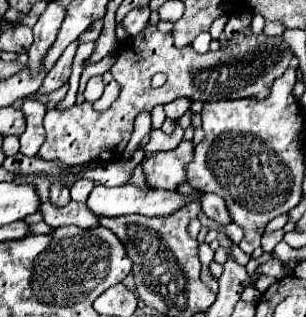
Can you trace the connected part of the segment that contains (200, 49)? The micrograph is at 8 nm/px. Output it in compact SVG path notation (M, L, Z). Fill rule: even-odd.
M203 32L199 36L197 36L192 42L192 47L196 52L200 54L204 54L209 51L210 42L212 38L209 32Z

